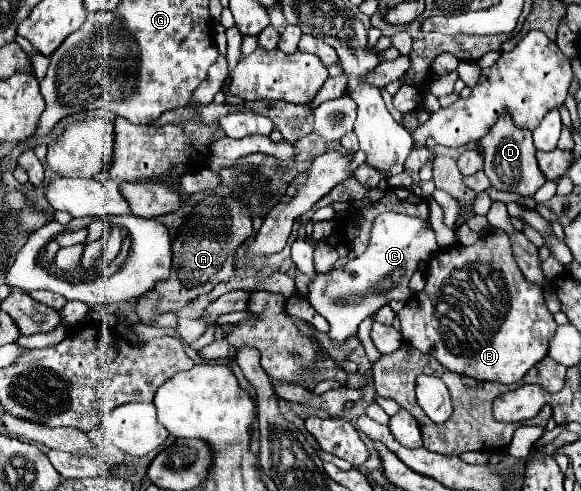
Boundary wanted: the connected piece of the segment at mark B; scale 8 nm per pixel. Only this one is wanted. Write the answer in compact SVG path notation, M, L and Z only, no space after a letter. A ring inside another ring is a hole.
M498 228L472 246L454 244L442 248L428 262L426 288L418 292L418 298L416 294L412 296L414 298L398 312L404 342L434 356L444 368L462 376L472 376L480 382L520 382L522 376L548 354L548 340L556 330L556 322L544 302L542 286L524 280L512 256L510 240L506 232Z

